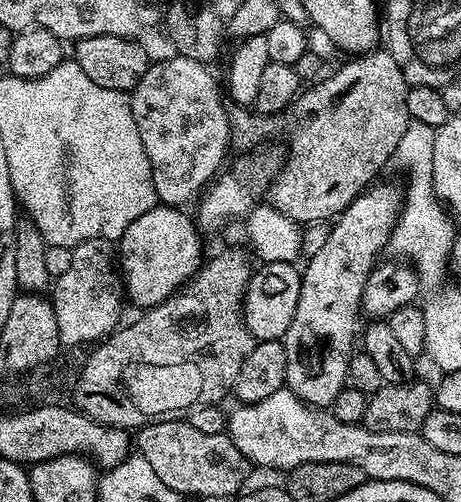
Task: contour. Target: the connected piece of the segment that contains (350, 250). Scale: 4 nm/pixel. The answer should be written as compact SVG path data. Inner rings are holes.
M373 184L359 193L339 217L331 222L328 238L317 254L307 258L308 266L303 266L300 275L298 307L294 307L294 319L283 335L286 351L286 385L294 395L301 397L307 405L331 407L334 399L346 388L348 364L352 361L352 348L358 345L356 324L362 318L364 288L368 277L378 264L380 249L387 246L392 226L402 208L402 195L390 185Z

